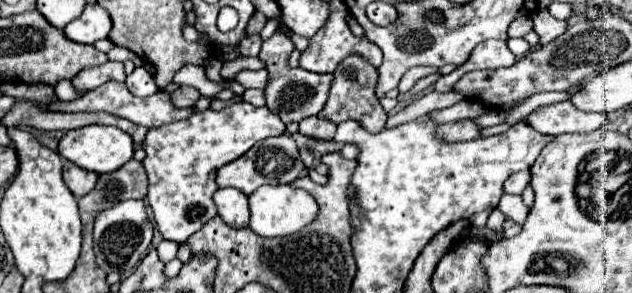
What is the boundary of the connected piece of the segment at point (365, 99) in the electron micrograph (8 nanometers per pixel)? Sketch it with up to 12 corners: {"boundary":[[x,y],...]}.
{"boundary":[[360,56],[334,72],[318,116],[382,132],[386,112],[375,95],[378,70]]}

